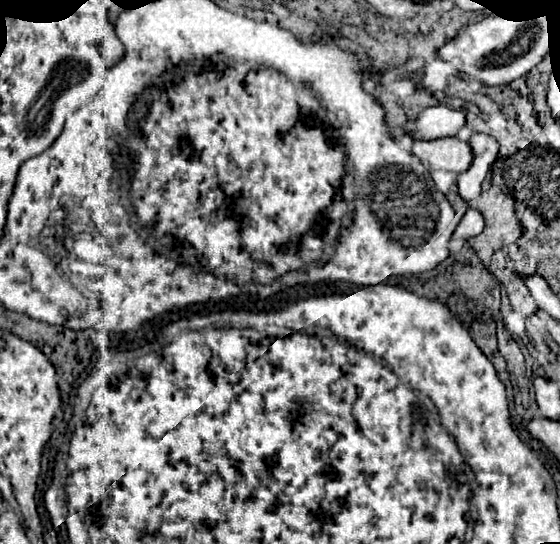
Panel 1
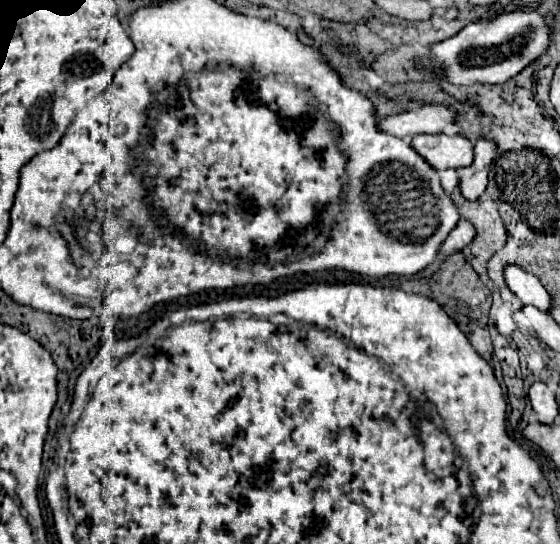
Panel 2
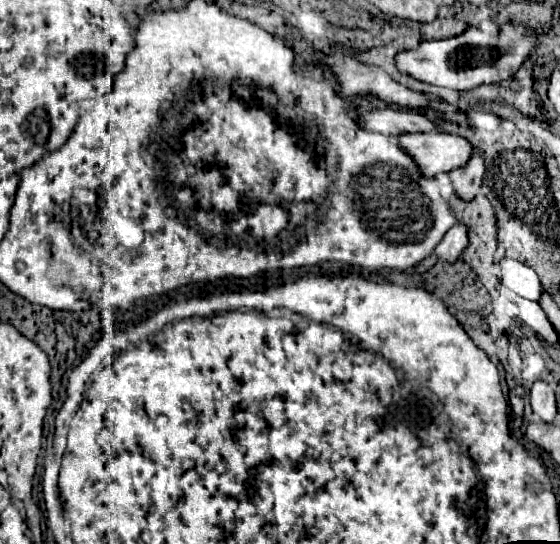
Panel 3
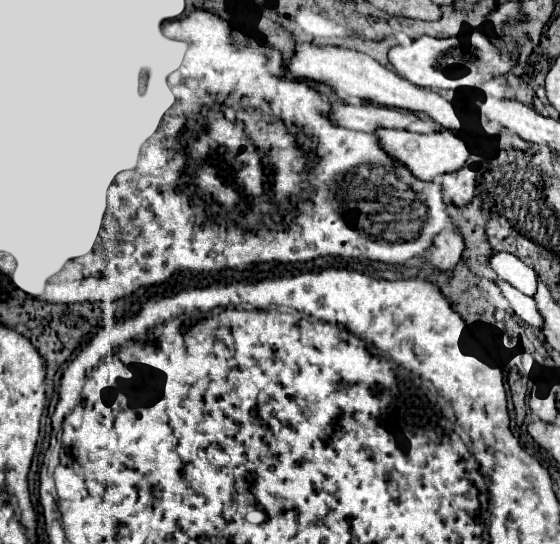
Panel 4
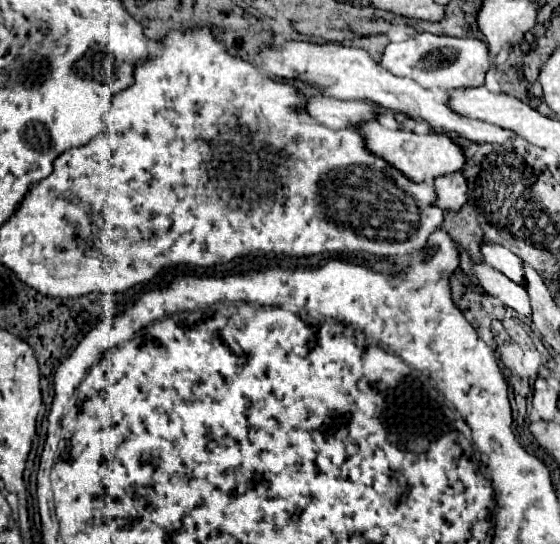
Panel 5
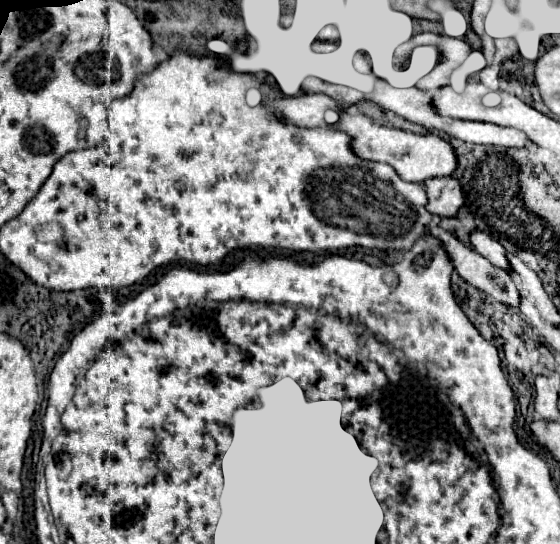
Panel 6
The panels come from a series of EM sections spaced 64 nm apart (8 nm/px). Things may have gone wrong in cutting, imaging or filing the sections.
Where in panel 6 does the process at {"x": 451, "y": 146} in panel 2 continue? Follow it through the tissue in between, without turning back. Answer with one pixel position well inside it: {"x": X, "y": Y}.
{"x": 415, "y": 158}

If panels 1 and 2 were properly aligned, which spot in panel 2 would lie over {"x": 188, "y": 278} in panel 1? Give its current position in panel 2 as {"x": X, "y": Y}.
{"x": 194, "y": 273}

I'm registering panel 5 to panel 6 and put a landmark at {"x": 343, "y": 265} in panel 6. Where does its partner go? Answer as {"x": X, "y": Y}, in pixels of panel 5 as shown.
{"x": 343, "y": 265}

